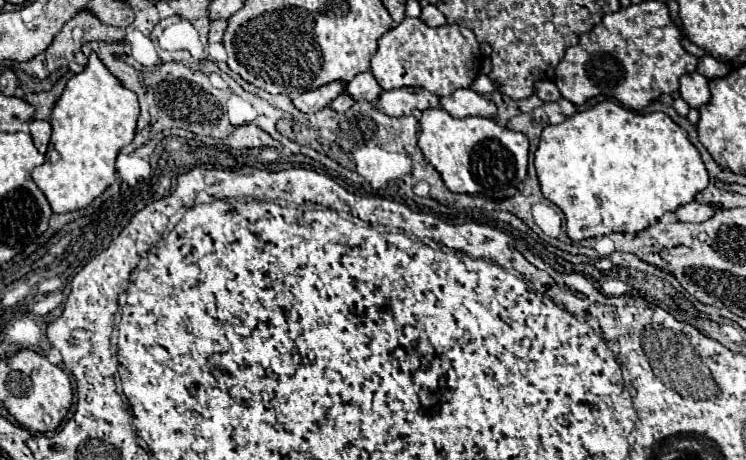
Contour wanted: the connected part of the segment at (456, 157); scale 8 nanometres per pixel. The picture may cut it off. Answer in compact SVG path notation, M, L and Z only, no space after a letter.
M444 108L424 110L418 146L452 192L502 200L514 196L526 178L528 138L496 124L492 118L452 118Z

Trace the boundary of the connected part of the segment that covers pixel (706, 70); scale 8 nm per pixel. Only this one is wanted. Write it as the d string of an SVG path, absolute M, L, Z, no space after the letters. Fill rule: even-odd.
M702 56L698 72L702 76L706 76L706 78L722 78L722 76L726 76L730 72L730 68L728 68L728 64L724 64L724 62L720 62L720 60L712 58L712 56Z

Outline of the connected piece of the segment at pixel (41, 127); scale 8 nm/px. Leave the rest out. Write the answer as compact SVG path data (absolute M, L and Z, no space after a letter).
M32 120L30 122L30 134L32 134L32 138L34 138L34 144L36 144L36 148L44 154L46 152L46 148L48 148L48 142L50 142L50 136L52 136L52 126L50 126L50 122L46 122L46 120Z

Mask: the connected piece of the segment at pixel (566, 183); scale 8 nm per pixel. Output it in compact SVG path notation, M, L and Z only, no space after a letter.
M610 100L598 102L584 112L576 112L562 124L544 128L534 166L542 194L564 212L566 230L574 242L612 232L640 232L662 214L692 202L694 196L708 186L706 166L684 128L664 112L638 114Z

